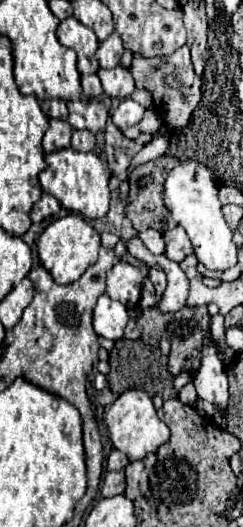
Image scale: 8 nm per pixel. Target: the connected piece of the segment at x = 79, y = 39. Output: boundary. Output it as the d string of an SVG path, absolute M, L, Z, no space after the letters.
M67 17L57 27L57 39L61 41L61 45L77 53L77 59L79 59L77 67L81 75L97 73L99 63L95 59L95 51L97 51L99 41L89 27L81 25L81 21L77 21L75 17Z

